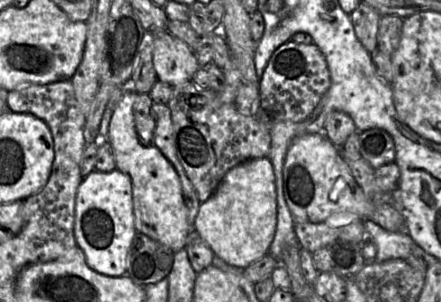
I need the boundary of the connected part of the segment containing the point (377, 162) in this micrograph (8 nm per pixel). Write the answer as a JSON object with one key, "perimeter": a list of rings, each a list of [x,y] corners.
{"perimeter":[[[372,128],[360,133],[360,152],[373,169],[395,161],[392,136],[385,130]]]}

